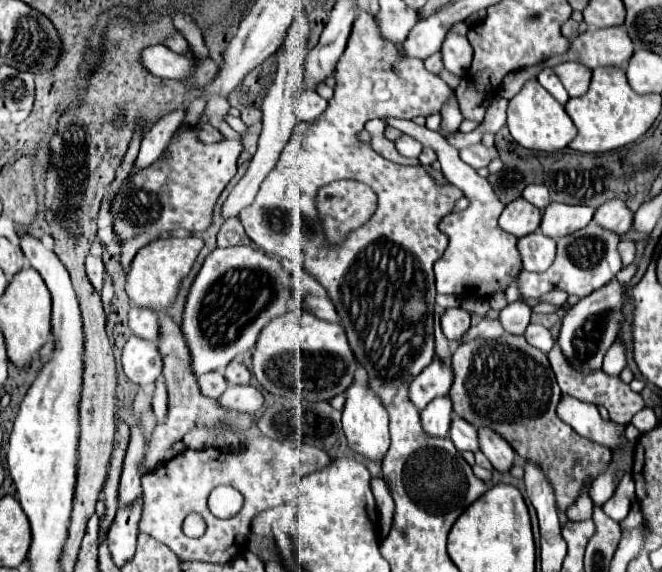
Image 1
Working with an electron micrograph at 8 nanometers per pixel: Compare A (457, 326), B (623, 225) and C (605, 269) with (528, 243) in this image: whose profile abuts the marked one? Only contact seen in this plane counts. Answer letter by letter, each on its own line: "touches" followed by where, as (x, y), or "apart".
A: apart
B: apart
C: touches (549, 266)

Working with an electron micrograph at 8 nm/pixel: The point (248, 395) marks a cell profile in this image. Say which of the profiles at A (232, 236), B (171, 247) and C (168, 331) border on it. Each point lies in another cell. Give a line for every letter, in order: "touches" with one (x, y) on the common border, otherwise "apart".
A: apart
B: apart
C: touches (229, 409)

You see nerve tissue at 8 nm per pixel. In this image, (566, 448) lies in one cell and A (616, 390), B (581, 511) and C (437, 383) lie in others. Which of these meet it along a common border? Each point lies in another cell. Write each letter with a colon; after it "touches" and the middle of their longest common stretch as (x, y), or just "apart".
A: touches (554, 374)
B: touches (578, 496)
C: touches (453, 379)

